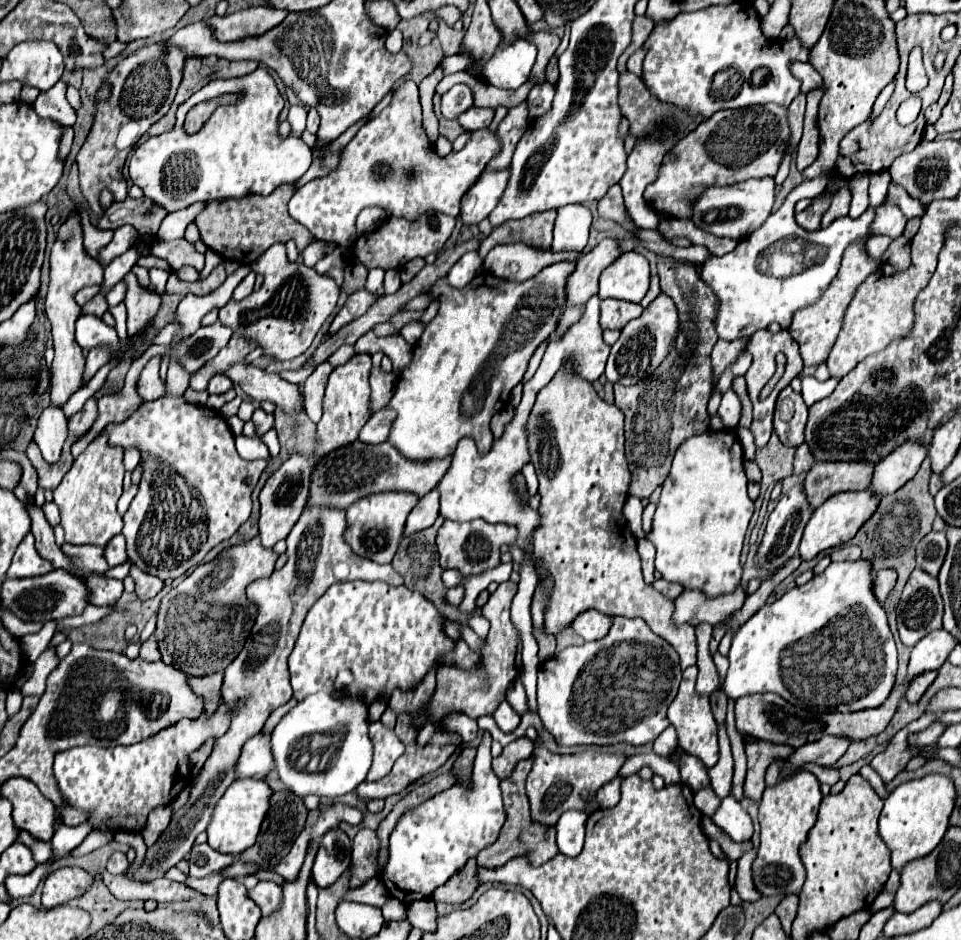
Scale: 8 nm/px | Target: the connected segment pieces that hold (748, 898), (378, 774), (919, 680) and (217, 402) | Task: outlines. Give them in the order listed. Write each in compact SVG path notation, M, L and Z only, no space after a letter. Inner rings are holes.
M752 848L738 860L735 886L742 902L755 902L762 897L760 892L755 888L752 880L751 867L756 855L757 851Z
M371 722L369 738L375 746L375 754L373 754L373 764L367 774L367 780L375 782L389 774L393 762L403 754L403 744L395 736L395 732L385 728L381 722Z
M933 670L933 672L925 672L925 674L917 676L917 678L909 684L909 688L907 688L907 694L905 694L907 702L917 704L917 702L921 700L923 692L925 692L925 690L931 686L931 682L935 680L935 676L937 676L937 672L935 672L935 670Z
M231 388L229 392L225 392L225 394L221 394L221 396L209 396L207 398L207 408L213 408L213 410L219 410L223 404L227 404L227 402L231 402L235 398L235 390Z

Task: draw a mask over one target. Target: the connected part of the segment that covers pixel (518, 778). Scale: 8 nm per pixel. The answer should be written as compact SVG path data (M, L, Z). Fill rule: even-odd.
M531 758L519 762L513 770L513 774L501 782L501 790L503 790L503 802L505 802L505 812L507 812L507 820L505 826L497 838L495 844L491 844L489 848L485 848L479 856L477 856L477 864L481 868L501 868L505 866L509 860L517 858L517 856L527 856L531 866L541 866L547 860L551 860L557 854L557 844L555 844L555 828L543 828L539 824L531 824L531 816L529 816L529 800L525 794L525 778L531 770Z

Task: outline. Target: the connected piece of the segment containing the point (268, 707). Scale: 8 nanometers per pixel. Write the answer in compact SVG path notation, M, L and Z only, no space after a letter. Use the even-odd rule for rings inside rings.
M307 506L305 512L301 514L299 522L293 526L293 530L289 532L289 536L285 538L285 540L287 540L287 556L289 556L287 564L285 564L281 570L273 572L269 578L255 580L255 582L251 582L251 584L247 586L247 598L253 600L253 602L259 606L259 614L257 614L257 618L255 618L255 626L253 626L253 630L251 630L251 636L247 638L243 650L241 650L239 656L227 666L225 678L223 678L223 686L221 686L223 702L225 702L231 710L235 710L237 716L231 718L229 730L223 734L223 738L215 740L215 746L213 746L207 762L203 764L197 782L195 782L193 788L191 788L191 796L189 796L187 804L173 814L167 830L159 836L159 840L157 840L153 846L147 846L143 864L141 864L131 876L129 876L129 872L125 872L125 876L127 876L129 880L135 880L135 882L153 882L153 880L157 880L157 878L163 878L169 868L177 866L177 862L185 858L185 854L191 850L195 838L197 838L201 832L205 832L217 800L223 796L225 788L227 788L231 782L237 780L237 776L235 776L235 760L239 760L239 752L241 752L243 744L263 728L265 720L269 718L269 714L271 714L275 708L283 706L283 704L291 698L287 658L289 658L289 654L291 654L291 650L293 650L293 644L295 644L295 640L297 640L297 636L299 636L299 630L301 630L301 624L303 624L303 620L305 620L307 610L313 606L313 602L315 602L317 598L321 598L321 596L327 592L327 588L329 588L331 584L335 584L333 566L335 566L339 560L347 560L347 564L349 564L349 568L351 568L349 580L365 580L365 582L381 580L381 582L387 582L387 584L395 586L395 576L397 576L397 586L403 584L403 578L401 578L399 574L395 574L395 570L391 568L391 564L375 564L375 562L371 562L371 560L367 560L367 558L355 556L355 552L349 548L349 544L347 544L345 538L343 538L345 530L347 530L347 518L345 518L345 512L339 512L339 508L311 508L311 506Z

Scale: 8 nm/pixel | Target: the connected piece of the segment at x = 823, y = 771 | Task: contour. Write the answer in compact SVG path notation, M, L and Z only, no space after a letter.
M807 764L805 770L809 770L811 774L815 774L819 782L829 784L829 786L833 786L839 780L839 772L835 768L823 768L823 766L817 766L817 764Z

